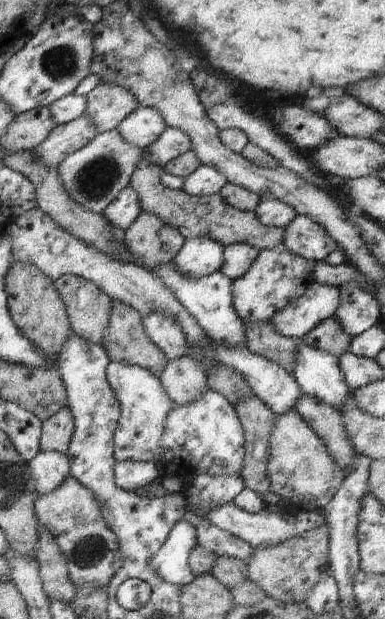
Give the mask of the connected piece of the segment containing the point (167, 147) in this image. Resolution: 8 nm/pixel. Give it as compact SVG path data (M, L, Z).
M167 127L167 130L159 136L159 140L155 140L153 145L147 146L144 150L153 156L159 166L164 167L173 158L192 151L192 148L191 138L185 132L179 128Z

